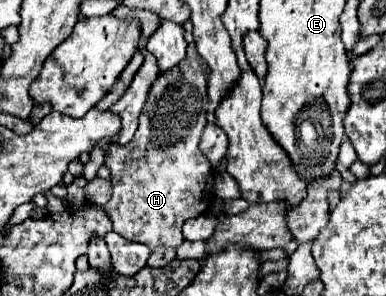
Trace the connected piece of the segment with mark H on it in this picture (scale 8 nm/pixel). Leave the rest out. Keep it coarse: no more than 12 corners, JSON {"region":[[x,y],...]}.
{"region":[[209,66],[153,82],[133,140],[109,146],[113,230],[177,248],[215,198],[199,150]]}

